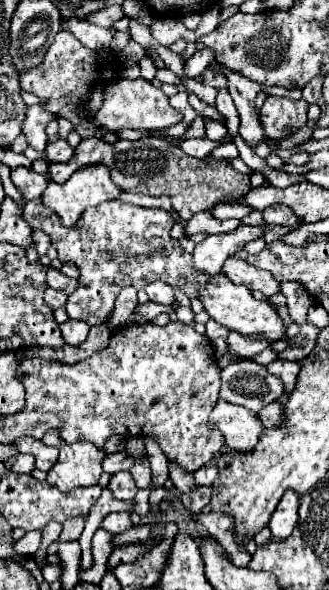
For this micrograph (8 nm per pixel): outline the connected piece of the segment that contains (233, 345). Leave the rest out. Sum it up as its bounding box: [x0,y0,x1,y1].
[218,332,268,368]

